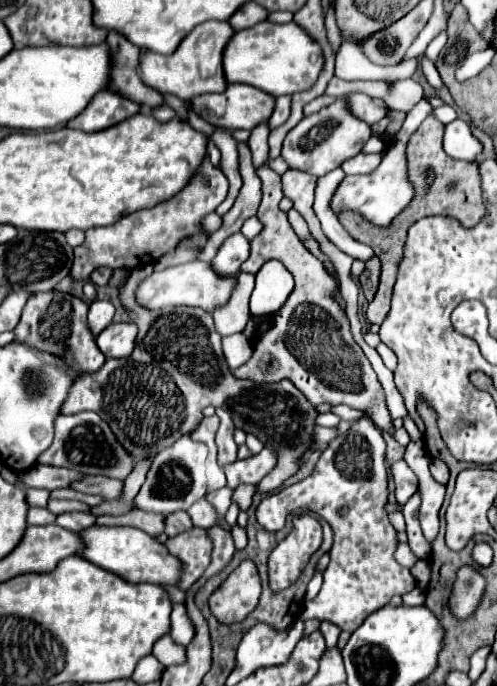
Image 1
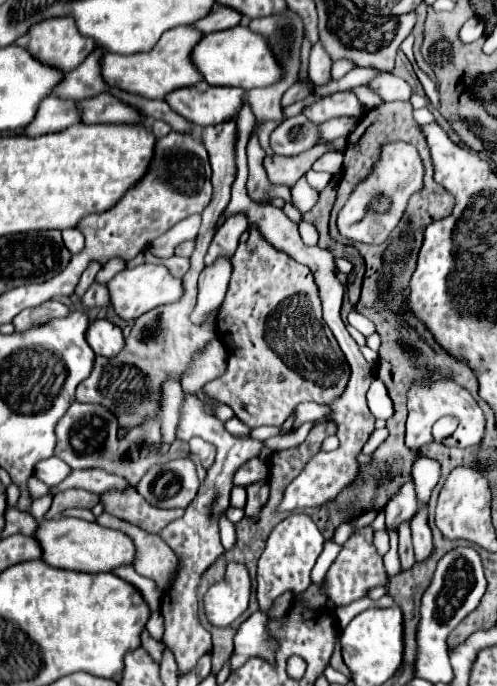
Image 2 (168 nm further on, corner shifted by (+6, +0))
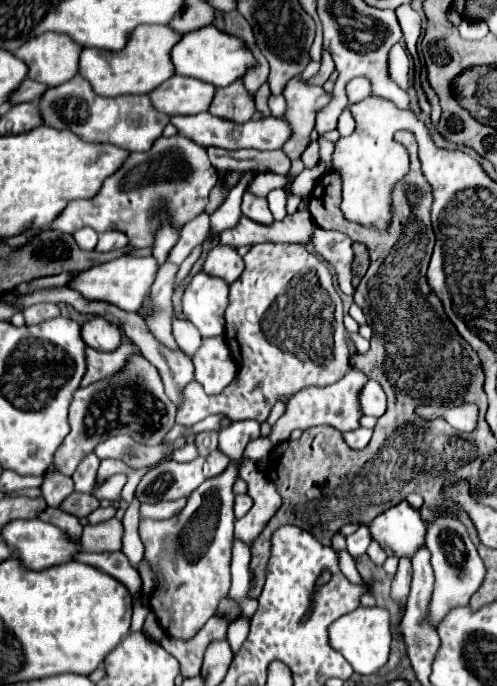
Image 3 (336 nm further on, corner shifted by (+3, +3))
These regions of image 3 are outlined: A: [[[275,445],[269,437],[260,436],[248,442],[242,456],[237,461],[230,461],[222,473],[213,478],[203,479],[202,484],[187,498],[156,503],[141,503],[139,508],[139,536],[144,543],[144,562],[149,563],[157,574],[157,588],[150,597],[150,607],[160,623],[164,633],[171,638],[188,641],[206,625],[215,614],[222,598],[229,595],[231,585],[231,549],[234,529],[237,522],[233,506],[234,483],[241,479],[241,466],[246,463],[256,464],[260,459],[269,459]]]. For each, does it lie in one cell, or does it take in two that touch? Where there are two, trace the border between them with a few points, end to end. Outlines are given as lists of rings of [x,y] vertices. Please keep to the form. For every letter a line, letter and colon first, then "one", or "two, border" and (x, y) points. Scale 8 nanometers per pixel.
A: two, border (187, 498), (183, 508), (171, 517), (141, 519)

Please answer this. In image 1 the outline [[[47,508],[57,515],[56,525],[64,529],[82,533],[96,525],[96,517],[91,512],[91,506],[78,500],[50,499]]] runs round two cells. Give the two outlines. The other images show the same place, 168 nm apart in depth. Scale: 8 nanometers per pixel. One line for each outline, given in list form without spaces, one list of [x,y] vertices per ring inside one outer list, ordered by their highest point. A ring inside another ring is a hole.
[[[50,499],[48,501],[47,508],[50,511],[59,516],[60,513],[65,512],[82,512],[82,513],[89,513],[91,512],[91,506],[82,503],[82,501],[78,500],[56,500]]]
[[[65,512],[57,516],[55,524],[80,534],[96,525],[96,517],[90,512]]]

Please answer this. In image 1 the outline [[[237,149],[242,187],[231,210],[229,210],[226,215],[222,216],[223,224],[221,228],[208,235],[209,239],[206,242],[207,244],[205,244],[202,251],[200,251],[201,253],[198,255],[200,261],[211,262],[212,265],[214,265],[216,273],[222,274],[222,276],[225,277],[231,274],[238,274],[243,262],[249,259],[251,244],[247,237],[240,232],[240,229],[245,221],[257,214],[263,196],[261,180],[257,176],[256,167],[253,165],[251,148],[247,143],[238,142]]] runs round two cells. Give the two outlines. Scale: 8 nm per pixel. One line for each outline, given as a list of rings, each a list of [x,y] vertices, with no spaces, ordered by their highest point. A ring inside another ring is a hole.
[[[238,142],[239,174],[242,187],[231,210],[222,216],[223,224],[218,231],[208,235],[209,239],[198,255],[200,261],[211,262],[217,255],[219,246],[235,233],[240,232],[241,226],[250,217],[257,214],[262,201],[262,184],[253,165],[251,148],[247,143]]]
[[[238,232],[225,239],[211,263],[216,273],[227,277],[240,272],[241,265],[249,259],[250,253],[250,241],[242,232]]]

